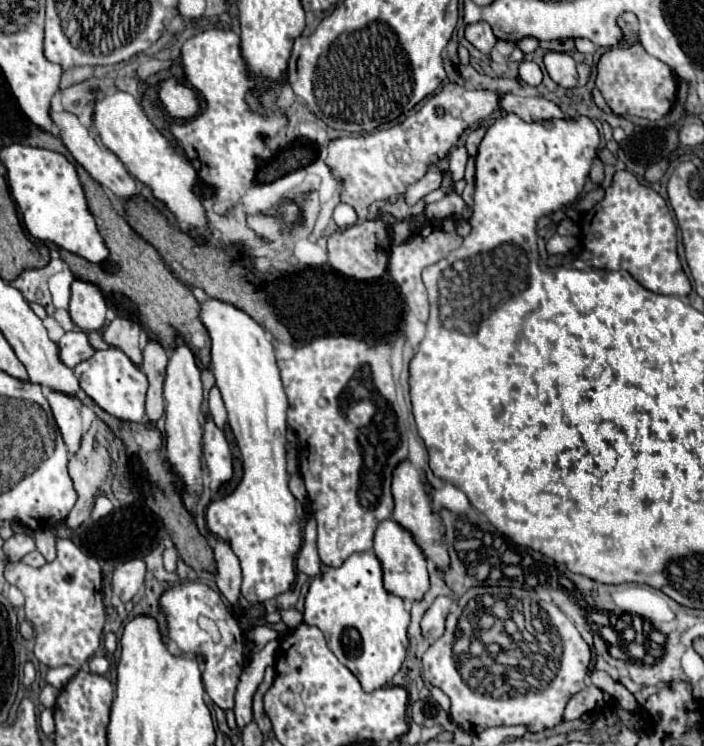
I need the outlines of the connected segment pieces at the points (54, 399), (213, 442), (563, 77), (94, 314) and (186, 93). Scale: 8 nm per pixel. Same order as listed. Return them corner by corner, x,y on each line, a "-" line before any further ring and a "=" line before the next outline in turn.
45,391
45,397
51,405
53,417
63,433
69,453
75,453
75,449
79,447
81,435
83,435
83,423
81,423
83,403
81,403
81,399
77,395
69,395
69,393
61,393
61,391
=
207,415
203,423
203,457
207,461
211,489
217,491
221,483
231,479
233,465
231,465
231,451
227,439
223,431
213,423
211,415
=
549,51
545,55
545,67
549,77
563,85
563,87
575,87
577,85
577,69
575,69
575,61
571,55
567,53
557,53
557,51
=
75,279
71,285
71,303
69,315
85,331
97,331
105,325
105,299
97,285
89,281
=
175,77
163,81
163,85
159,89
159,99
161,99
165,111
169,113
169,117
173,117
173,119
189,119
189,117
197,115
197,111
199,111
199,101
197,101
195,91
187,85
183,85
181,81
177,81

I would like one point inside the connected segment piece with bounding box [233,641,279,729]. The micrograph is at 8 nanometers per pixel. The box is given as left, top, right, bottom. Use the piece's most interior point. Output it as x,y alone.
252,675

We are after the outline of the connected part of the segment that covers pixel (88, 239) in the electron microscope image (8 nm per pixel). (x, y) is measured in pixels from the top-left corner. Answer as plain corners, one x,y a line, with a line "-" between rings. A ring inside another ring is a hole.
19,143
1,149
1,163
7,167
9,187
13,183
13,199
23,213
23,223
31,237
51,241
57,247
87,259
89,263
103,263
109,257
109,249
97,229
93,213
87,207
85,191
73,163
53,151
25,147

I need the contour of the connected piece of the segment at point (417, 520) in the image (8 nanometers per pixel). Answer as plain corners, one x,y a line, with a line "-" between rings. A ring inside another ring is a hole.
405,459
401,461
395,469
393,469
393,477
391,477
391,493
393,493
393,501
395,501
395,509
393,509
393,519
403,525
407,531
411,531
411,535
415,537
415,541
419,543
419,547
423,549
425,557
433,559
437,563
437,567
445,567
449,565
449,555
445,545
441,543
441,533
443,527
439,523
437,513
431,507
431,501
425,493
425,485
419,477
419,471

